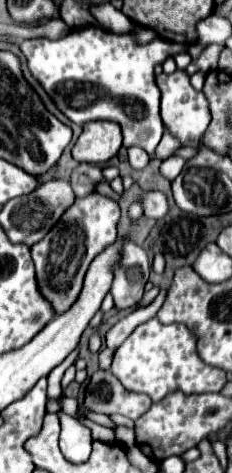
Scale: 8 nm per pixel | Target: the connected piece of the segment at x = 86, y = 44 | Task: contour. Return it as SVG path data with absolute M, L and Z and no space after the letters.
M91 25L71 29L61 39L27 39L21 43L21 51L33 79L39 81L63 115L77 125L97 119L115 121L121 125L127 147L143 147L149 157L155 159L155 149L165 131L159 115L161 91L155 83L155 67L163 65L167 57L187 51L185 45L161 37L137 45L131 33L117 35Z

